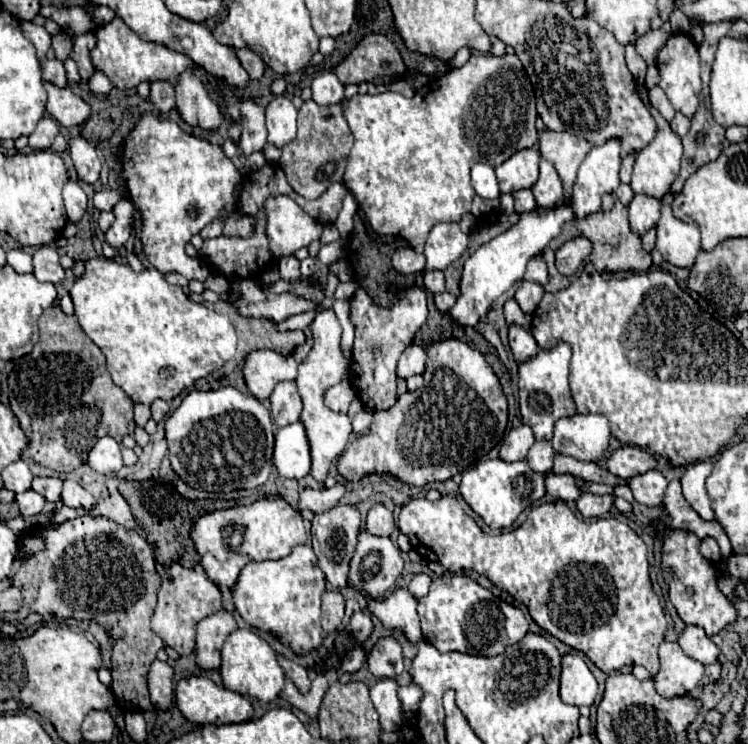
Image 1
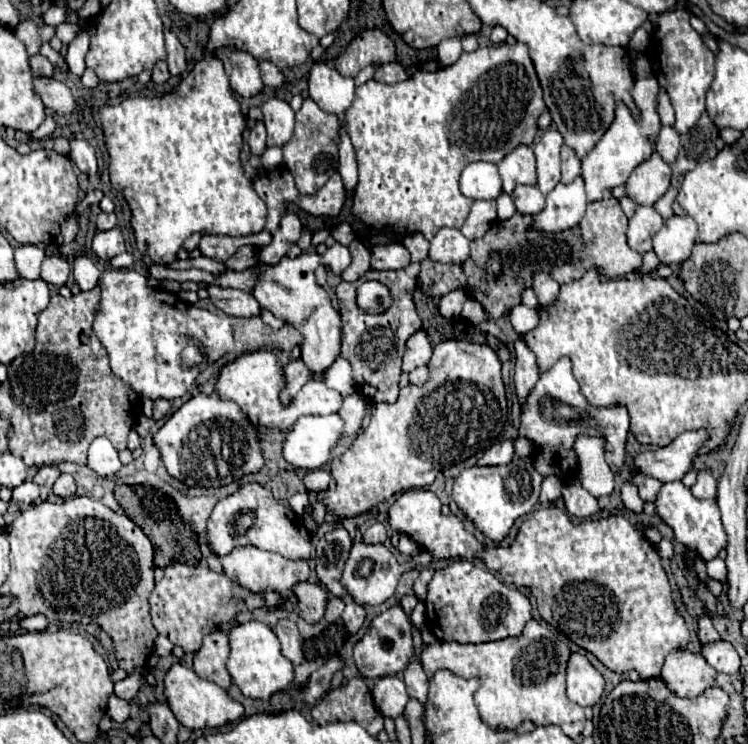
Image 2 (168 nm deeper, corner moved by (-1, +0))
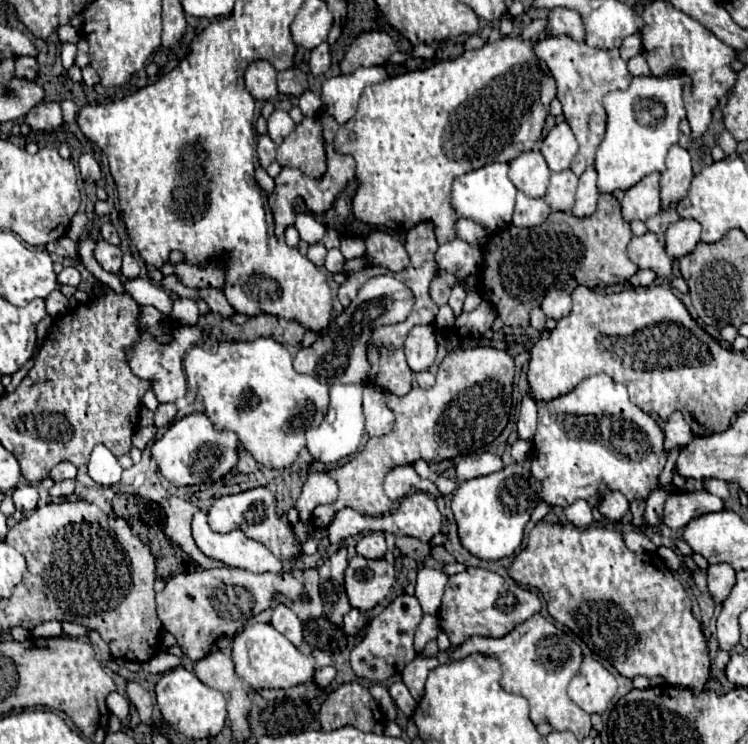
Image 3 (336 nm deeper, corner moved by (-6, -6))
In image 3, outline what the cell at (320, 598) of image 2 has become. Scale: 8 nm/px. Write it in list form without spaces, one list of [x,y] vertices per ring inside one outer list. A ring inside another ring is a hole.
[[[212,568],[212,570],[196,570],[196,572],[186,572],[186,574],[176,574],[174,578],[170,578],[164,586],[162,592],[156,594],[156,606],[158,606],[158,618],[164,626],[166,632],[170,632],[176,640],[178,646],[182,648],[182,654],[186,658],[190,658],[192,662],[202,660],[204,656],[208,656],[210,652],[216,650],[224,650],[228,648],[232,642],[232,638],[238,634],[238,630],[242,628],[244,616],[252,618],[256,614],[260,614],[262,610],[266,610],[270,606],[272,594],[276,592],[284,592],[288,598],[298,598],[302,594],[302,582],[296,580],[290,572],[282,572],[282,574],[252,574],[248,570],[240,570],[240,568]]]

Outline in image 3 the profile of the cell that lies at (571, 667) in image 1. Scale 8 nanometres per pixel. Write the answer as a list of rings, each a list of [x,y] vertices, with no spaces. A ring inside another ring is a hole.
[[[584,658],[568,686],[568,696],[586,712],[602,714],[616,694],[616,678],[594,658]]]

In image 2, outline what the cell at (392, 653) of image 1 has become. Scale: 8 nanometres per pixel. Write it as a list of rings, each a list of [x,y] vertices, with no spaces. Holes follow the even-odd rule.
[[[401,606],[389,608],[387,612],[379,614],[371,626],[367,628],[365,636],[355,644],[353,658],[355,664],[365,678],[383,678],[383,676],[395,676],[409,664],[409,658],[413,656],[413,640],[411,640],[411,626]]]

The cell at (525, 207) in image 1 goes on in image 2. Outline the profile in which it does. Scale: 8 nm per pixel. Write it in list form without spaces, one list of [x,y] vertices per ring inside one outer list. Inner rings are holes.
[[[517,186],[511,194],[517,212],[521,214],[537,214],[545,208],[545,196],[539,192],[537,186]]]

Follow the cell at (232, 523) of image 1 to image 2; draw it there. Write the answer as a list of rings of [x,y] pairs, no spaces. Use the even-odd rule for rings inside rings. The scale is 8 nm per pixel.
[[[257,482],[247,484],[233,496],[217,502],[207,520],[207,538],[217,556],[227,556],[241,546],[255,546],[261,550],[277,552],[289,560],[309,558],[311,554],[311,536],[303,520],[297,518],[289,506],[277,502],[271,490],[259,486]]]

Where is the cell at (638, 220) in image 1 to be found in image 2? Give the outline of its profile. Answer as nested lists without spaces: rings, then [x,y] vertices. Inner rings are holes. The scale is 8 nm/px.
[[[637,206],[633,218],[629,218],[629,228],[627,228],[629,246],[639,254],[651,250],[651,238],[661,226],[663,218],[653,206]]]

